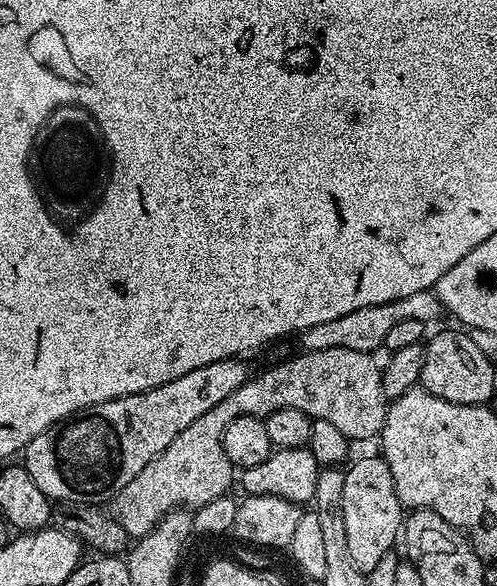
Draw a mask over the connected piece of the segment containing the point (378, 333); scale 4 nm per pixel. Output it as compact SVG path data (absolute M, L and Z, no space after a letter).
M432 290L411 293L411 297L399 297L383 305L367 305L363 309L355 309L355 313L335 317L335 321L323 321L323 325L311 325L311 329L300 332L301 345L299 347L301 351L355 349L373 353L376 352L376 347L384 348L387 333L396 324L402 321L419 321L432 325L440 315L443 315L443 308Z

